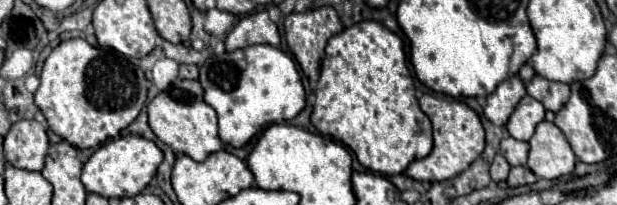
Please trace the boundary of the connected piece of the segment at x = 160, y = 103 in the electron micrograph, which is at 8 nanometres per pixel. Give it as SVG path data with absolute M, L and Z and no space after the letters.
M177 79L147 105L147 113L151 131L175 153L189 155L195 161L205 161L211 153L223 149L223 143L217 135L217 113L203 101L203 89L199 81Z

